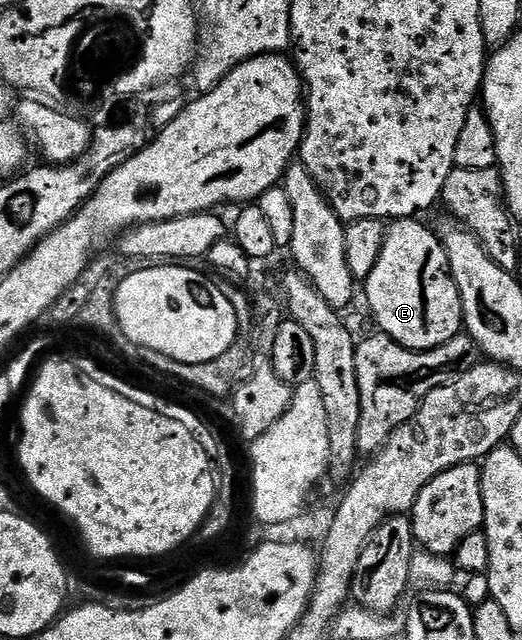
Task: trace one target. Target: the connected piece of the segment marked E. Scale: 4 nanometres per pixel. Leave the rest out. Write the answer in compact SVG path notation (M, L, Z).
M418 217L401 218L387 227L385 248L365 283L367 306L380 331L410 350L432 350L464 329L457 284L451 278L447 253L434 229Z

